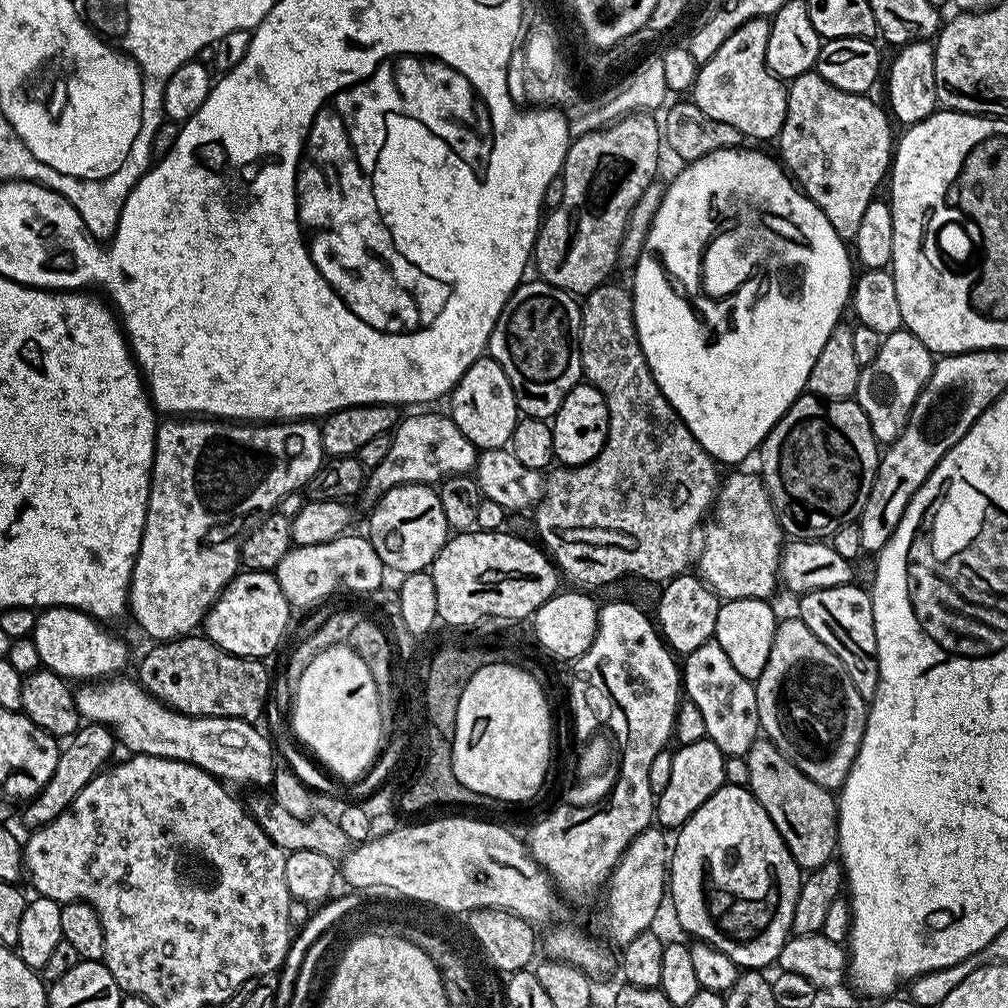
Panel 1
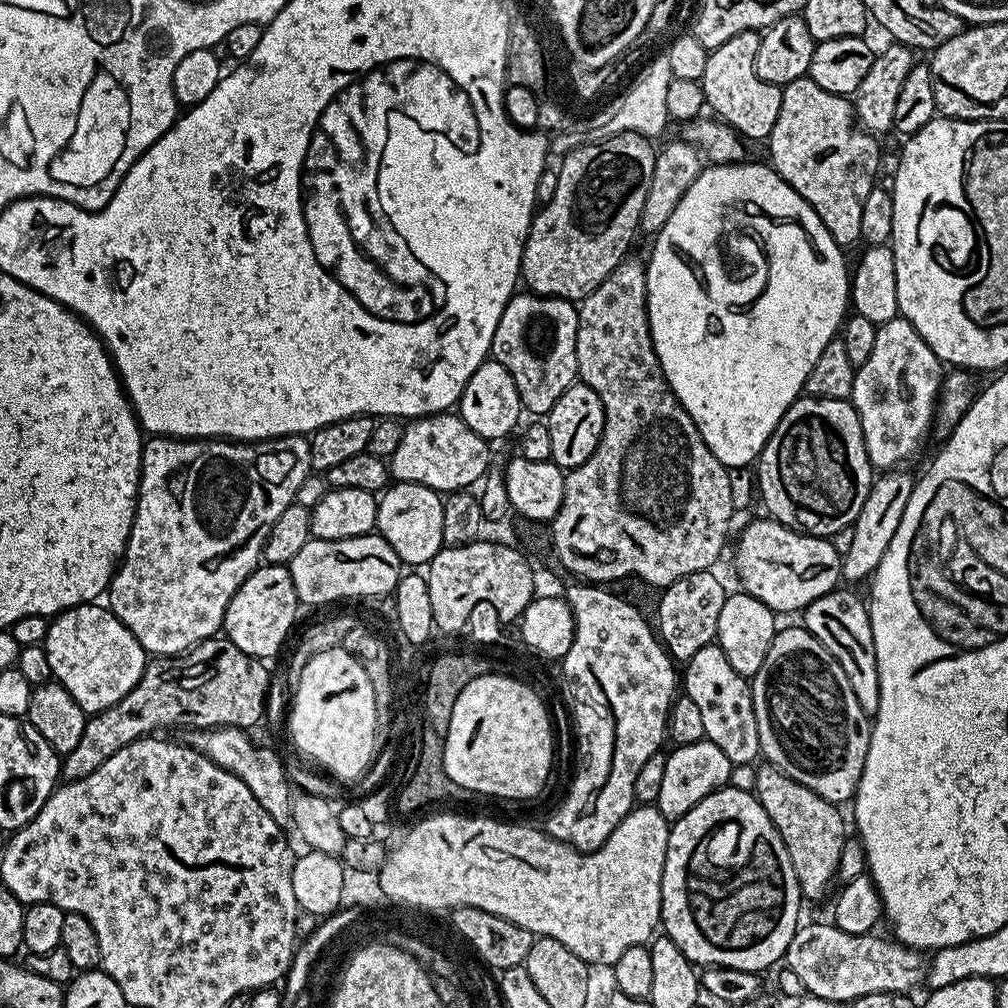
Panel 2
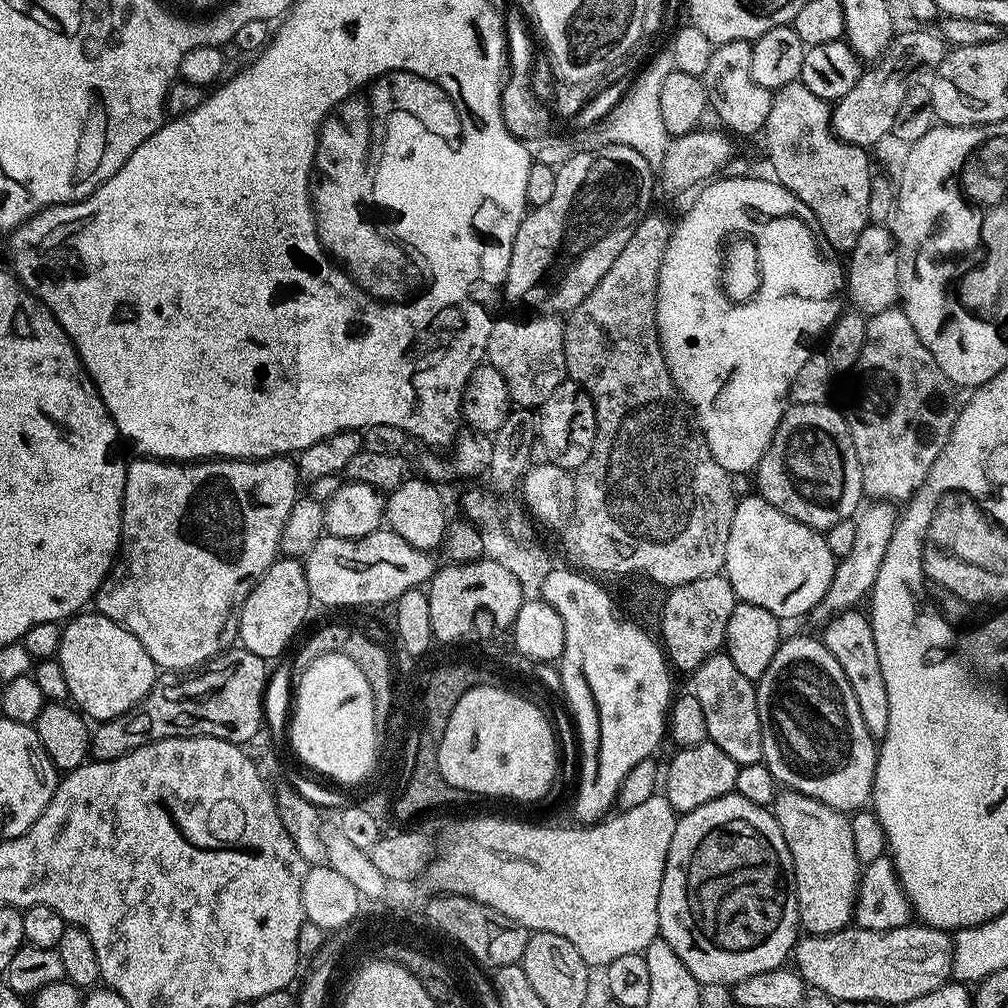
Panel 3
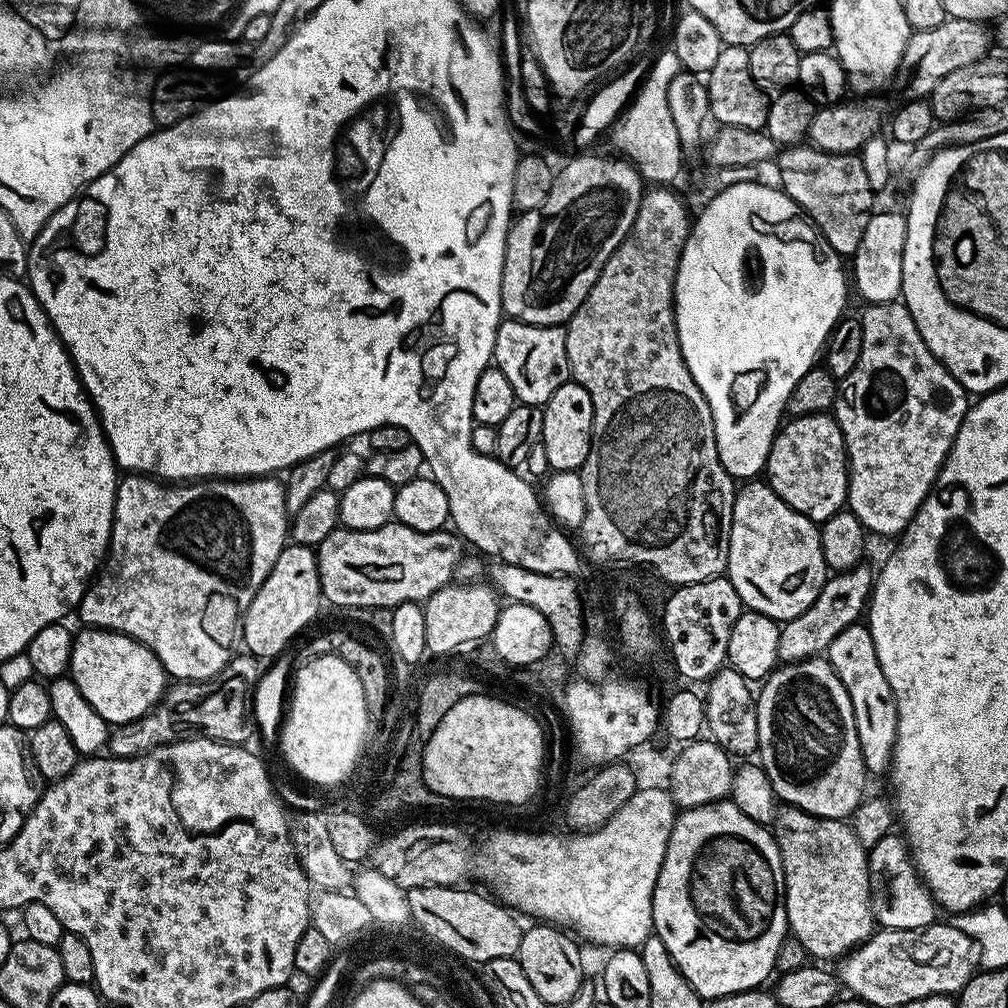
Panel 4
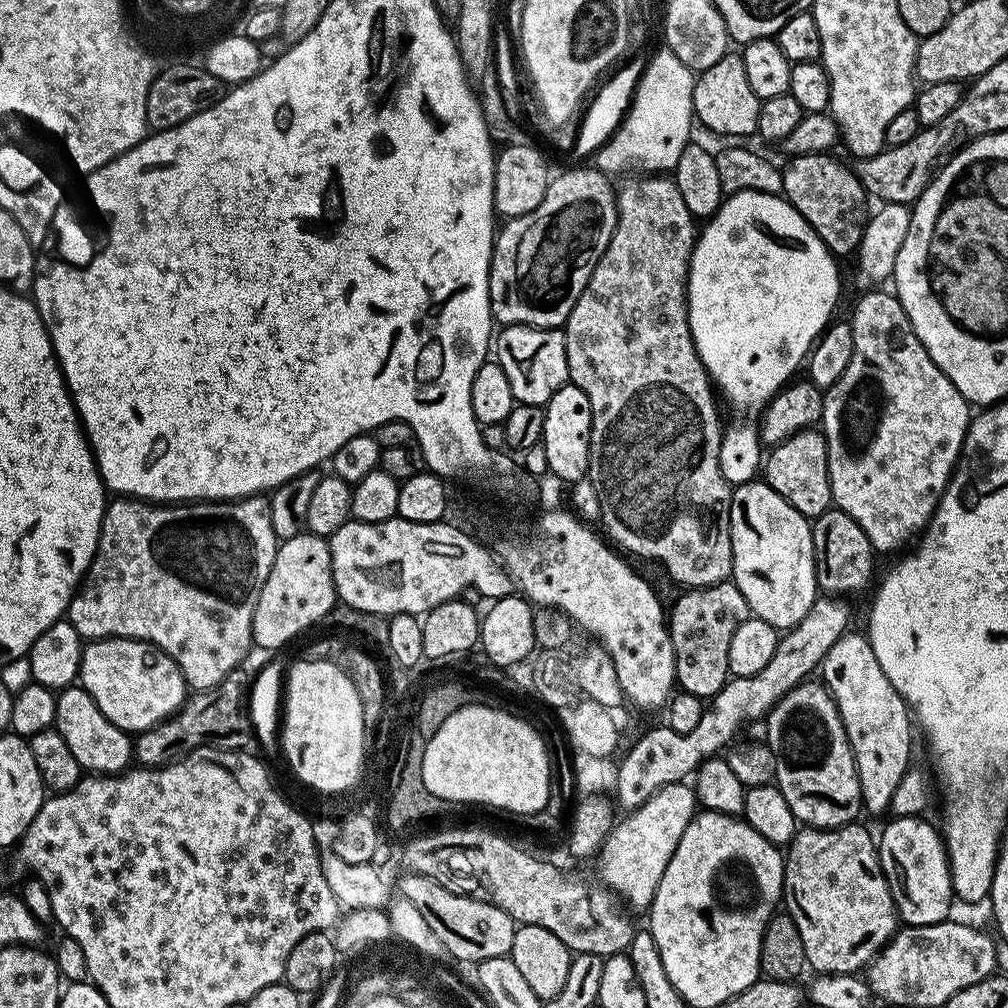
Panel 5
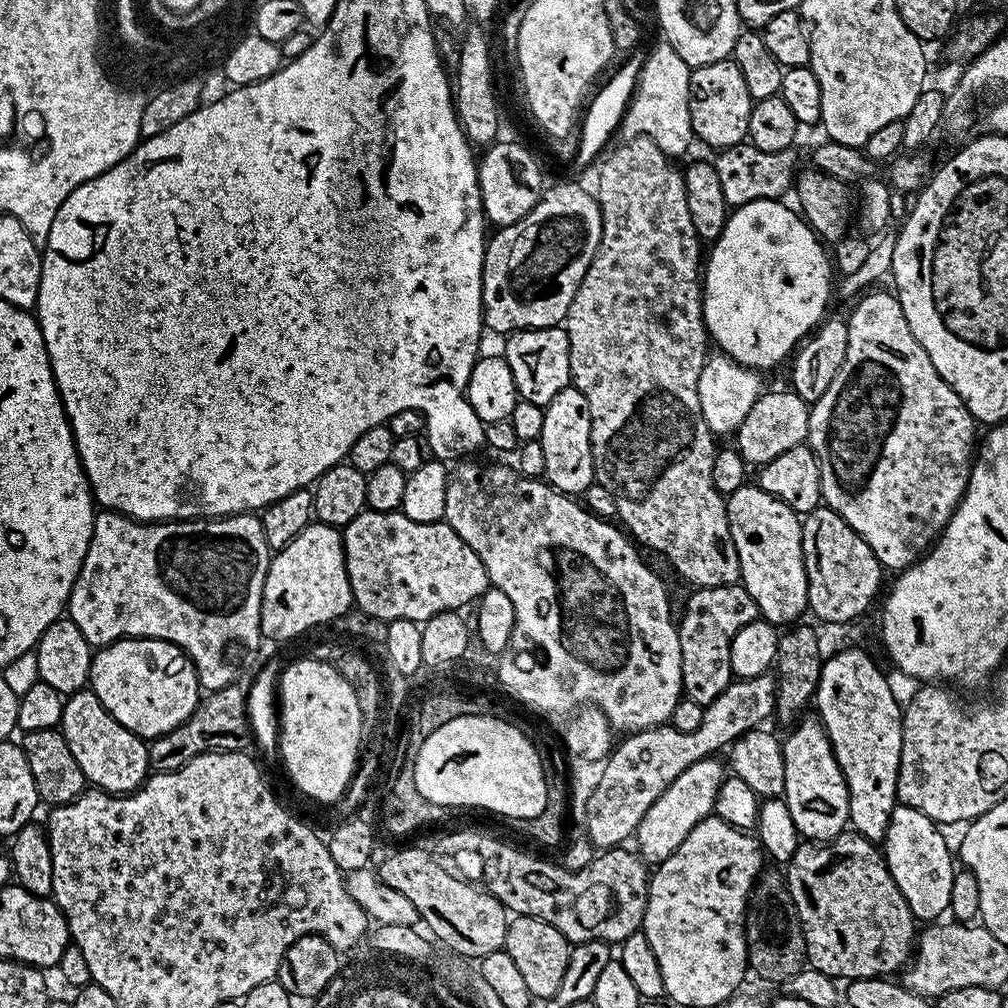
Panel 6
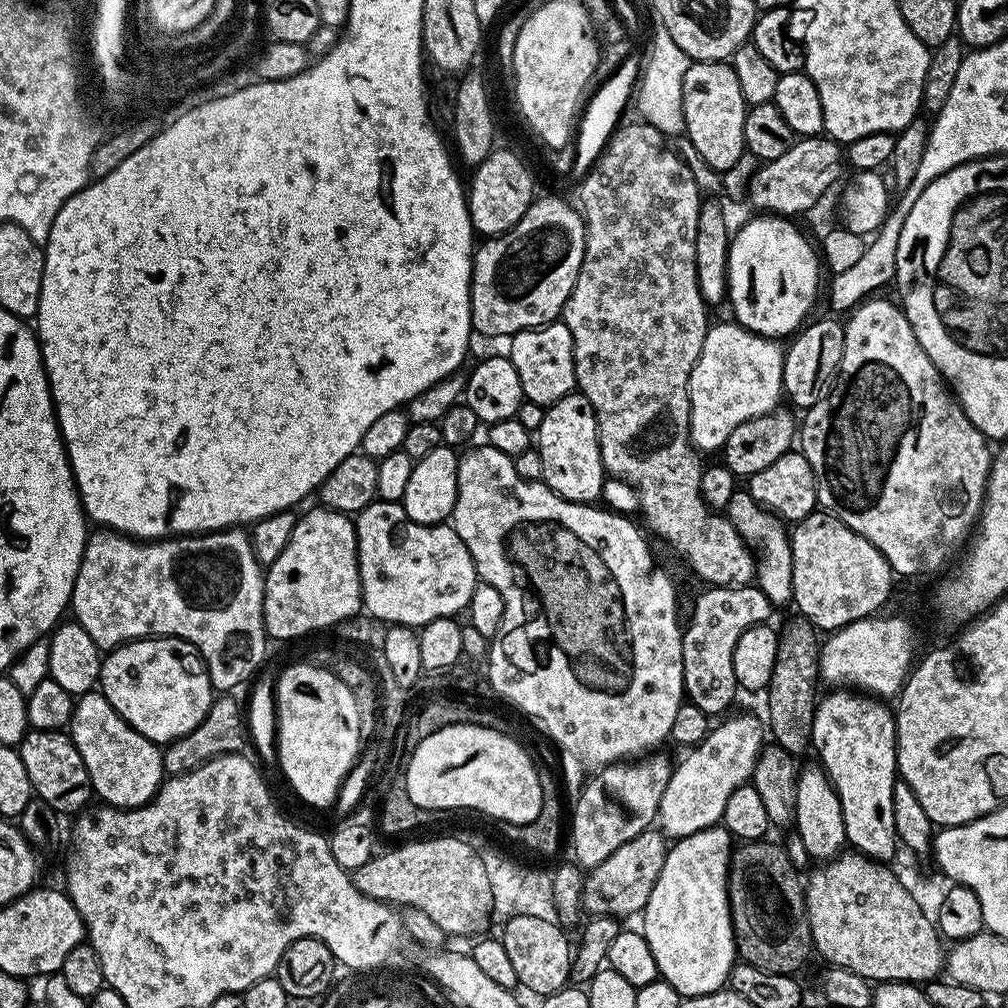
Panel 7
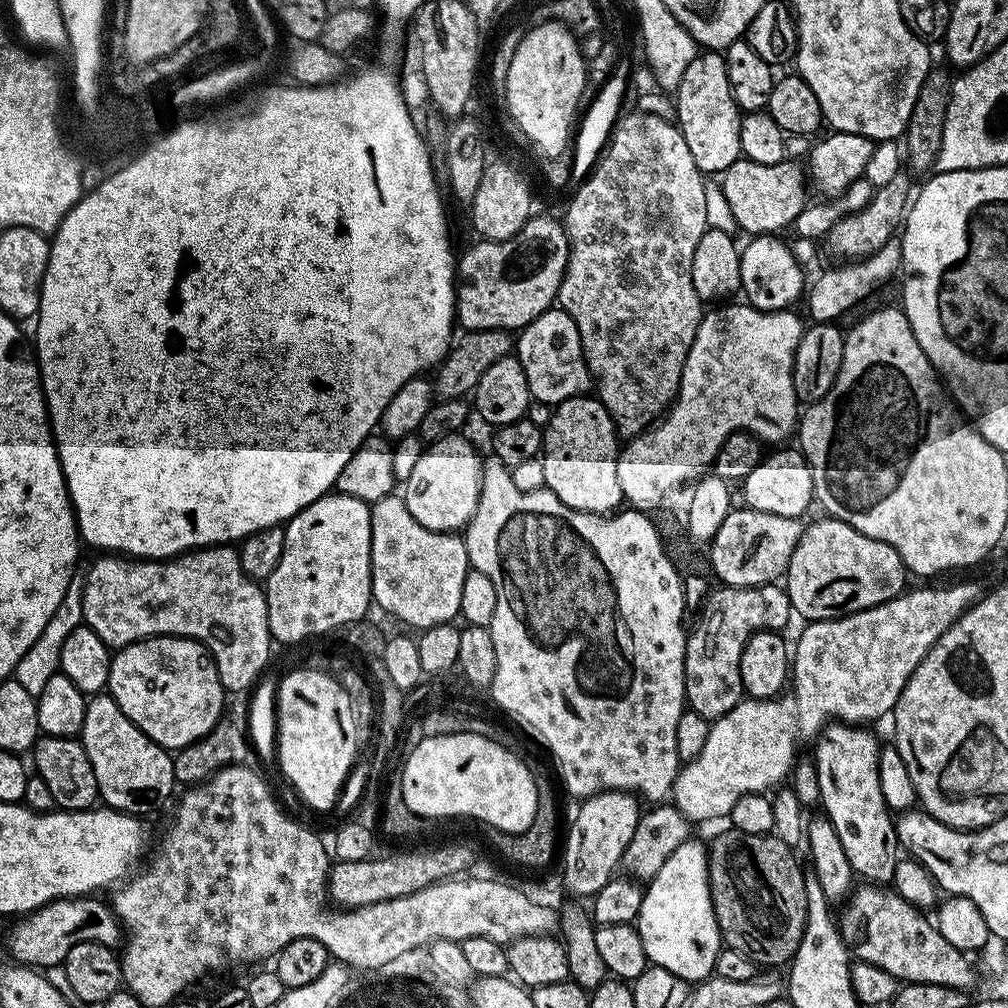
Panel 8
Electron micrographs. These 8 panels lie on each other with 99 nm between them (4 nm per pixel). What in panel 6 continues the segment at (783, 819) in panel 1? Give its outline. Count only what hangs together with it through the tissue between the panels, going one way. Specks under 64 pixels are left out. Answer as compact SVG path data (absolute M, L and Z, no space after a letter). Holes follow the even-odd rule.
M845 830L833 840L800 842L792 860L786 864L786 870L790 898L802 922L807 963L811 967L847 982L871 976L888 978L909 963L918 939L918 921L910 906L906 906L902 890L898 890L883 851L873 841L858 835L855 830Z

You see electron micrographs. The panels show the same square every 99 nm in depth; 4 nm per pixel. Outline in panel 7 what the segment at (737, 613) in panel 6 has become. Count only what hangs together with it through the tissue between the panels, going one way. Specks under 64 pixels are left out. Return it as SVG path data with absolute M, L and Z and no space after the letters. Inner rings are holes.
M751 583L712 586L704 591L708 592L696 596L694 618L682 632L684 694L691 704L698 706L698 710L710 718L716 718L729 711L727 708L738 693L734 678L734 646L738 646L738 638L742 638L750 626L771 621L774 605L760 587Z

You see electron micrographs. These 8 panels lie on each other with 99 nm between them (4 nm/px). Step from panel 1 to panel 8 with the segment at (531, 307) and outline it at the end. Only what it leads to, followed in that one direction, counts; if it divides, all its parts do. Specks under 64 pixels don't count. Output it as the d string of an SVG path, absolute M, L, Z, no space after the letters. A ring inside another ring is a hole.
M559 306L547 308L538 318L534 318L534 322L530 322L525 328L519 329L514 340L514 355L526 374L528 394L533 400L541 400L555 406L564 400L569 400L571 396L587 393L589 391L588 383L590 385L593 383L594 377L588 372L588 367L584 361L584 351L578 334L578 326L574 322L574 318L570 318L570 314L566 314L564 309Z

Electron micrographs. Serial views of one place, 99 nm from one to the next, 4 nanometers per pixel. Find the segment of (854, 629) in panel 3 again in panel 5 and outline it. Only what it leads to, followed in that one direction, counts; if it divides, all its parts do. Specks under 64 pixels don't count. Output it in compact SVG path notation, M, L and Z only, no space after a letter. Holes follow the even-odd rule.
M849 630L842 638L838 638L838 642L834 642L834 646L830 646L830 654L826 654L822 665L823 672L822 683L838 706L846 730L846 738L852 747L858 770L860 803L863 811L887 813L892 807L894 790L898 790L898 782L902 782L902 774L906 774L910 767L908 759L912 756L912 728L914 732L914 720L910 715L910 709L898 694L898 690L890 686L890 678L886 678L882 666L878 666L878 658L874 655L872 644L863 631Z

